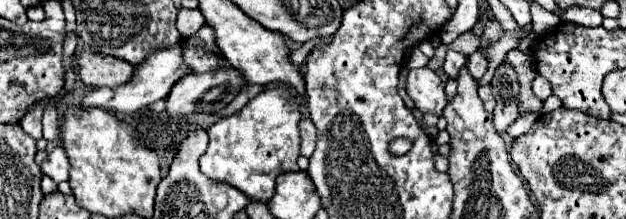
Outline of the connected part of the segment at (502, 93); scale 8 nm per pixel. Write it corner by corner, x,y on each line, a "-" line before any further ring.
504,63
496,69
492,79
492,93
496,97
494,127
500,135
504,135
506,129
520,117
520,87
516,73
512,73
512,65

